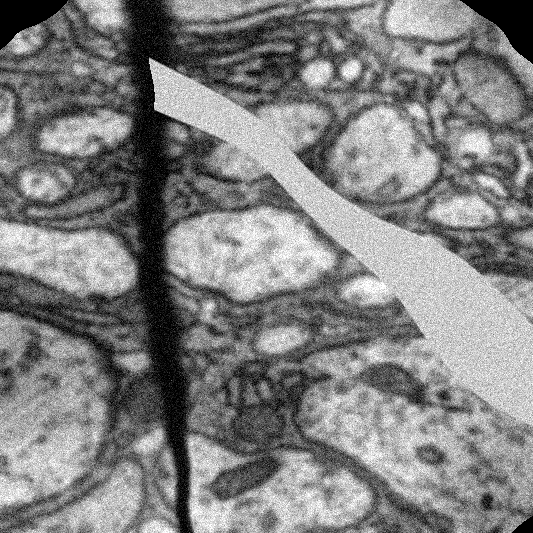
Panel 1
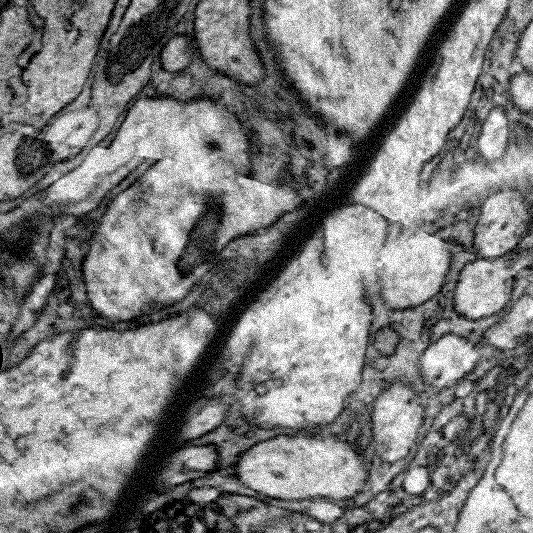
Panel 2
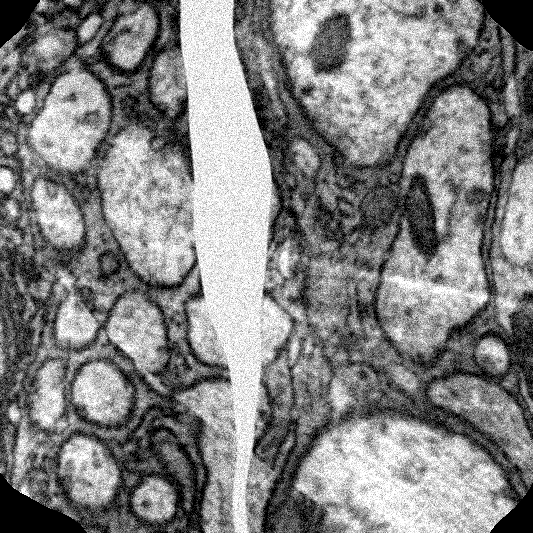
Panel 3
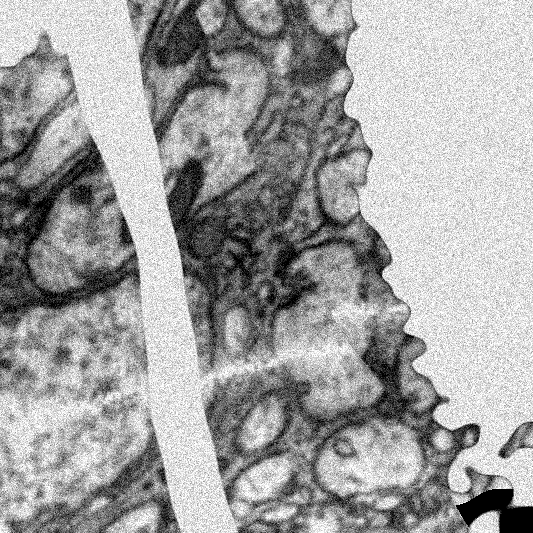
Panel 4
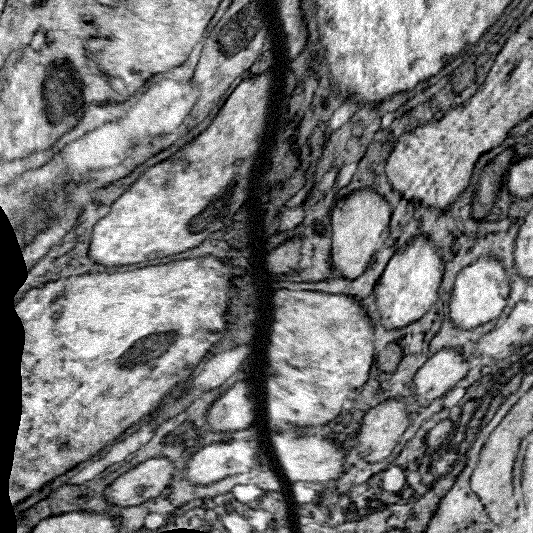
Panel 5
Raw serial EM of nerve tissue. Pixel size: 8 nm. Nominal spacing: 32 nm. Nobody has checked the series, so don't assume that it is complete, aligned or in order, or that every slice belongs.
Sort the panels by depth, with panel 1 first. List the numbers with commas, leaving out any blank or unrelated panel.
1, 4, 3, 2, 5

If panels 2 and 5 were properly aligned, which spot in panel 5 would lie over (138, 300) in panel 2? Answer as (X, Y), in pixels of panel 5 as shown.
(144, 248)

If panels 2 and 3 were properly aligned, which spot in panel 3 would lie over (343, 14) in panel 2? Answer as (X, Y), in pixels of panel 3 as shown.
(434, 501)

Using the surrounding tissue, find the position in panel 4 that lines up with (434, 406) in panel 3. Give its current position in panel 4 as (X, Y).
(285, 23)

